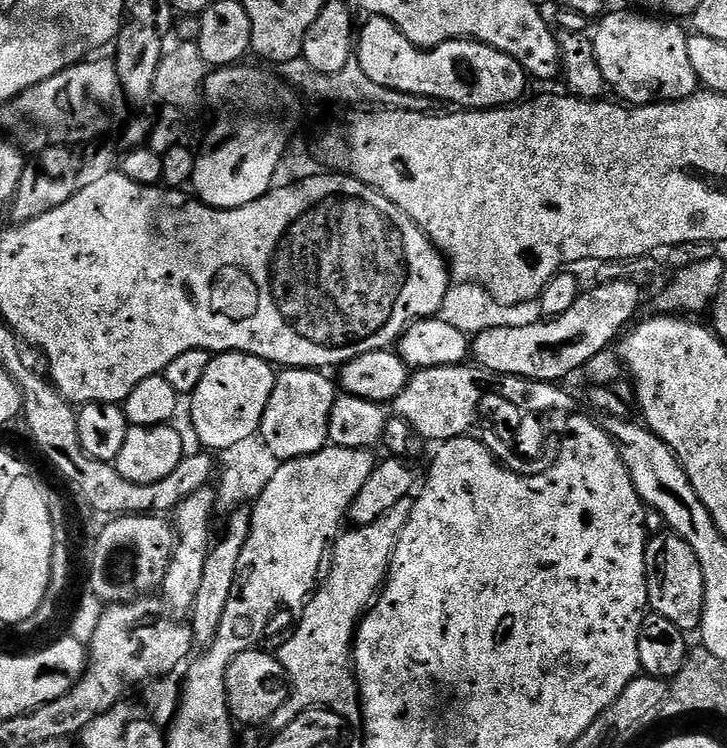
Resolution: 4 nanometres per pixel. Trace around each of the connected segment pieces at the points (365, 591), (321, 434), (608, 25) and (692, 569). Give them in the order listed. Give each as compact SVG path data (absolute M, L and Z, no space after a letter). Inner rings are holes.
M403 500L398 502L398 506L394 506L394 510L382 514L382 518L378 518L378 522L370 522L370 526L361 528L349 527L349 532L348 529L341 531L331 545L330 563L327 565L326 575L314 595L305 603L302 615L299 617L299 619L301 618L300 625L293 630L292 637L281 646L280 652L278 651L280 665L288 675L290 691L282 710L278 710L278 714L274 714L271 721L277 729L290 726L290 722L294 722L294 718L298 718L298 714L311 708L328 708L349 722L361 719L360 686L356 682L352 659L356 626L360 623L364 613L372 607L380 589L384 587L384 581L388 579L388 567L392 565L392 555L396 549L396 543L411 513L411 503L408 500Z
M284 368L277 375L259 435L280 462L320 452L329 443L330 410L334 410L338 388L328 376L315 368Z
M612 12L599 21L600 37L595 37L596 61L604 75L604 83L609 89L633 88L640 95L641 105L653 102L675 102L685 100L698 91L698 81L694 74L694 66L690 66L690 50L688 49L687 31L679 28L679 23L668 18L653 18L648 14L636 12Z
M671 530L655 533L646 546L646 582L648 606L655 615L674 622L685 634L697 631L702 622L706 602L706 582L702 578L702 566L698 554Z

